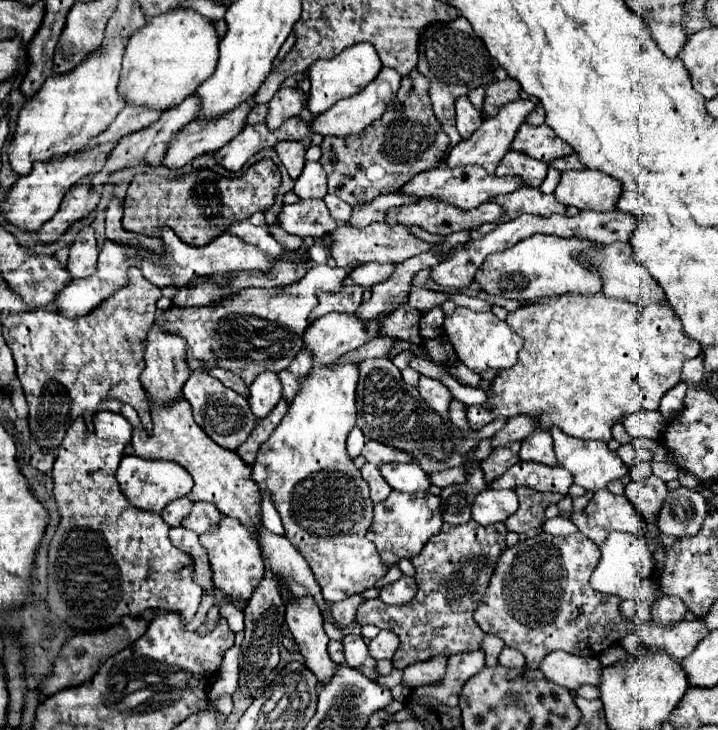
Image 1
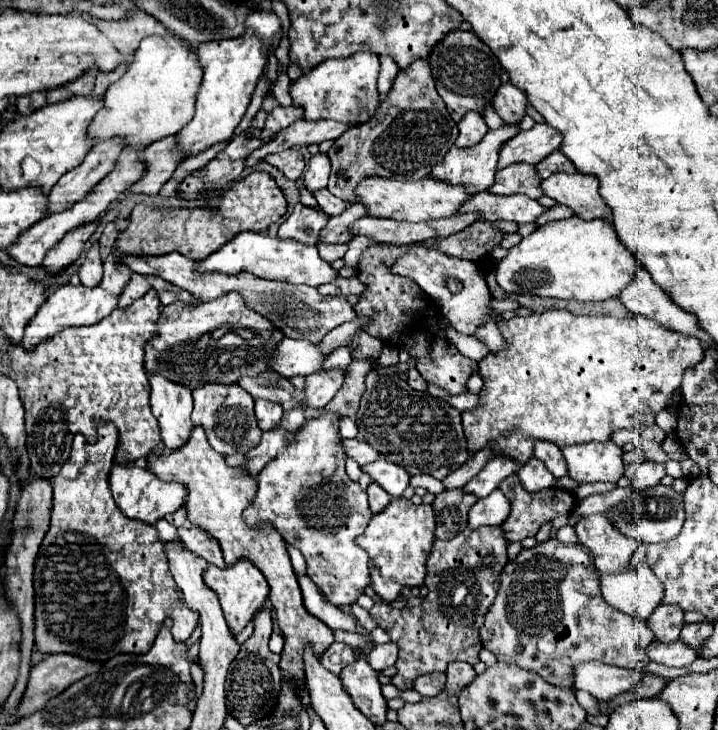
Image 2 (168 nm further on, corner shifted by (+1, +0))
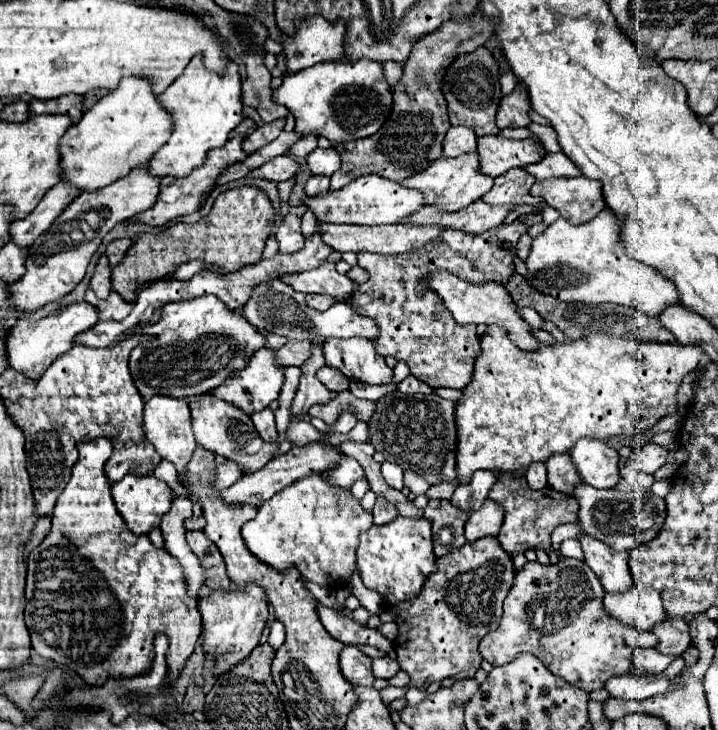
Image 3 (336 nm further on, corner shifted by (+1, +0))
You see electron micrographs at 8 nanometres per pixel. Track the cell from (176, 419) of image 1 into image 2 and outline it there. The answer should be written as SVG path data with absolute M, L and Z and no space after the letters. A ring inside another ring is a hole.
M199 427L193 429L191 439L187 441L187 445L183 449L177 449L175 453L167 451L163 457L151 455L151 457L147 457L147 461L149 461L149 469L155 475L159 475L163 481L175 481L175 483L185 485L185 489L187 489L185 507L189 513L189 521L195 527L203 529L209 537L219 541L227 565L235 565L237 561L247 559L265 575L265 579L271 587L269 597L273 599L277 623L285 637L285 647L281 651L279 669L283 673L283 679L291 681L291 685L295 687L297 697L301 697L301 701L307 707L311 707L309 693L305 689L305 667L303 667L305 647L311 645L313 653L317 657L321 657L335 639L333 639L333 631L323 621L319 621L317 617L307 613L303 599L301 599L297 575L291 567L291 559L289 559L283 537L279 533L275 533L273 529L253 531L243 521L242 513L255 497L257 482L247 473L243 473L241 469L229 467L225 463L225 457L215 453L209 447L209 441L205 437L203 429L199 429Z

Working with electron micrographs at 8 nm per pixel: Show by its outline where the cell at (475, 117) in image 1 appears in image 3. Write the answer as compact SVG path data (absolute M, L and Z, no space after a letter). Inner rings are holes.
M451 127L443 141L443 157L457 157L477 149L477 135L471 127Z

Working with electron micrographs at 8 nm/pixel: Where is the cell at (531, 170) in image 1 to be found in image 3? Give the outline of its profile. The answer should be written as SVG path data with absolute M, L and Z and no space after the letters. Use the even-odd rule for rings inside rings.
M511 169L511 171L495 177L495 185L489 193L483 195L483 201L489 205L503 205L503 203L541 205L543 199L533 197L529 193L533 183L535 183L533 175L529 175L525 169Z

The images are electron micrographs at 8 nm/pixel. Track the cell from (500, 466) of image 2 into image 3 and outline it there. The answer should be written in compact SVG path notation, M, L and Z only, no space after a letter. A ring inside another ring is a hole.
M475 471L473 479L465 485L459 485L451 497L451 503L465 511L475 511L487 499L491 485L497 481L495 471Z

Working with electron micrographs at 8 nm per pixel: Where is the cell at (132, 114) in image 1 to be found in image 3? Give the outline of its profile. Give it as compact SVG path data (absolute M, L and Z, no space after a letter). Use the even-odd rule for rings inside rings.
M59 181L59 185L51 187L25 219L17 219L11 225L11 239L21 247L31 245L43 231L49 229L49 225L59 217L59 213L63 213L63 209L67 209L67 205L79 193L81 189L71 185L69 181Z

